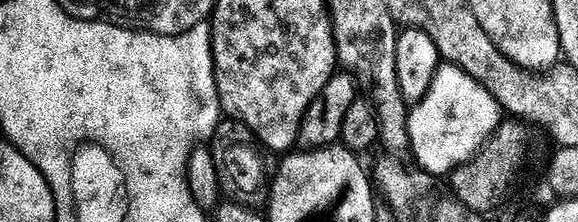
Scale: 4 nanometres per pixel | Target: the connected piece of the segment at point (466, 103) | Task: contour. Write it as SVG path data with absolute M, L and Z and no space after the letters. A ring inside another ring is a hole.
M444 63L439 66L436 77L425 98L407 114L408 137L411 141L413 158L426 174L451 174L459 165L466 165L488 142L502 120L502 110L494 95L480 82L476 82L466 71L456 65Z

